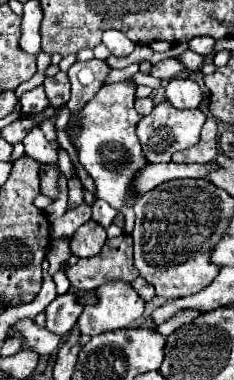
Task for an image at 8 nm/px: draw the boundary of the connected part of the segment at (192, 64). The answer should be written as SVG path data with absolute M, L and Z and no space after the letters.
M186 50L182 56L178 56L182 62L186 62L186 68L188 70L192 70L192 72L200 72L202 70L202 66L204 66L204 62L206 62L206 58L204 56L200 56L200 54L196 54L196 52L192 52L192 50Z

